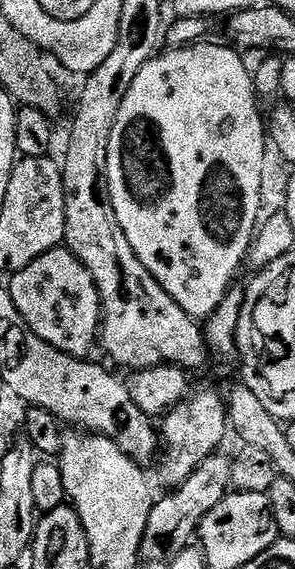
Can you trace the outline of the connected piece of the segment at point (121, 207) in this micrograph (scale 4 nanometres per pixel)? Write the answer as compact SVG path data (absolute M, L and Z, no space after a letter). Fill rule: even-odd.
M202 40L191 46L178 46L158 53L135 76L131 88L127 88L127 96L123 96L123 108L119 108L119 116L115 116L115 128L111 128L111 148L107 148L107 180L111 192L111 204L115 208L115 216L127 232L127 240L131 240L131 248L135 248L135 256L143 260L147 272L159 280L159 284L187 312L195 319L210 318L223 304L230 286L234 285L237 269L249 257L249 245L253 243L253 236L257 233L256 217L260 214L260 189L262 187L263 158L265 141L267 139L267 122L261 119L261 110L257 107L259 95L253 85L253 74L245 67L232 45L212 46L209 40Z

